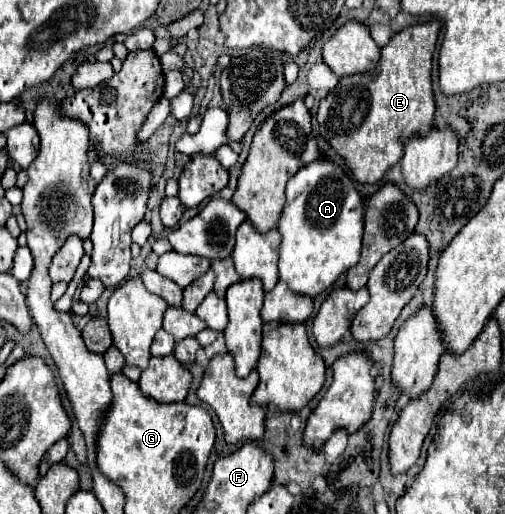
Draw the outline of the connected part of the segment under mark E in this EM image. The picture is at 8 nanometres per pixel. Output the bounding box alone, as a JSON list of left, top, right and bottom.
[320,22,440,182]

